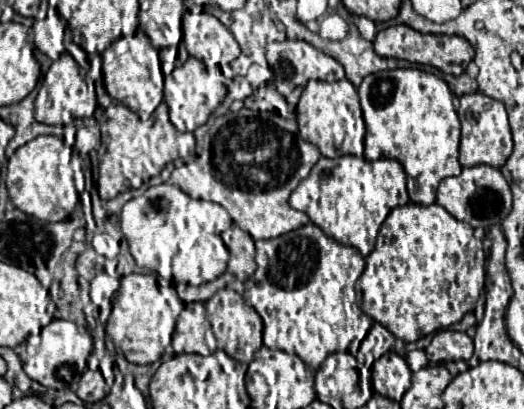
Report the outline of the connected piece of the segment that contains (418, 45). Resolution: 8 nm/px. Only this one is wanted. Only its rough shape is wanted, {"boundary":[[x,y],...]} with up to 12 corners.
{"boundary":[[407,24],[377,32],[375,52],[463,74],[463,36],[421,34]]}

